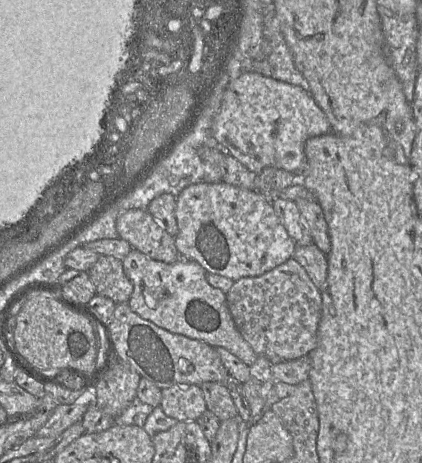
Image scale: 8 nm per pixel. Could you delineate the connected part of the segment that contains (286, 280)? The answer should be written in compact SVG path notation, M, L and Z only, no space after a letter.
M294 258L260 276L234 281L226 300L237 329L257 356L291 360L304 357L315 348L321 318L321 291Z

